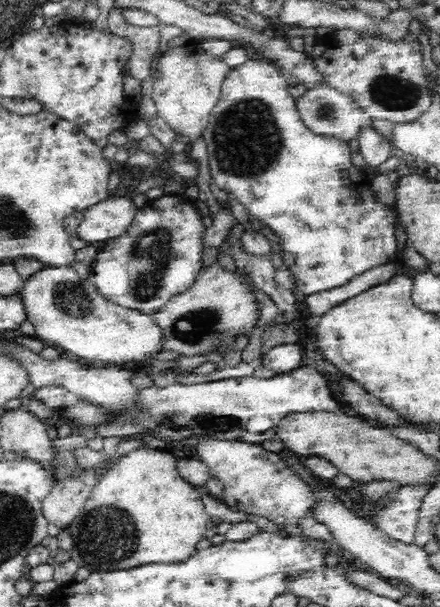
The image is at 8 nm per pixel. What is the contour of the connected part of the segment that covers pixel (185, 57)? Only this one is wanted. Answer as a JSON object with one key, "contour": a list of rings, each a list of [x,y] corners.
{"contour":[[[194,41],[187,46],[170,48],[162,53],[153,73],[153,87],[150,96],[156,103],[156,110],[161,119],[183,137],[189,137],[188,146],[203,136],[209,123],[214,105],[220,98],[220,89],[229,70],[221,58],[213,58],[205,53]]]}

